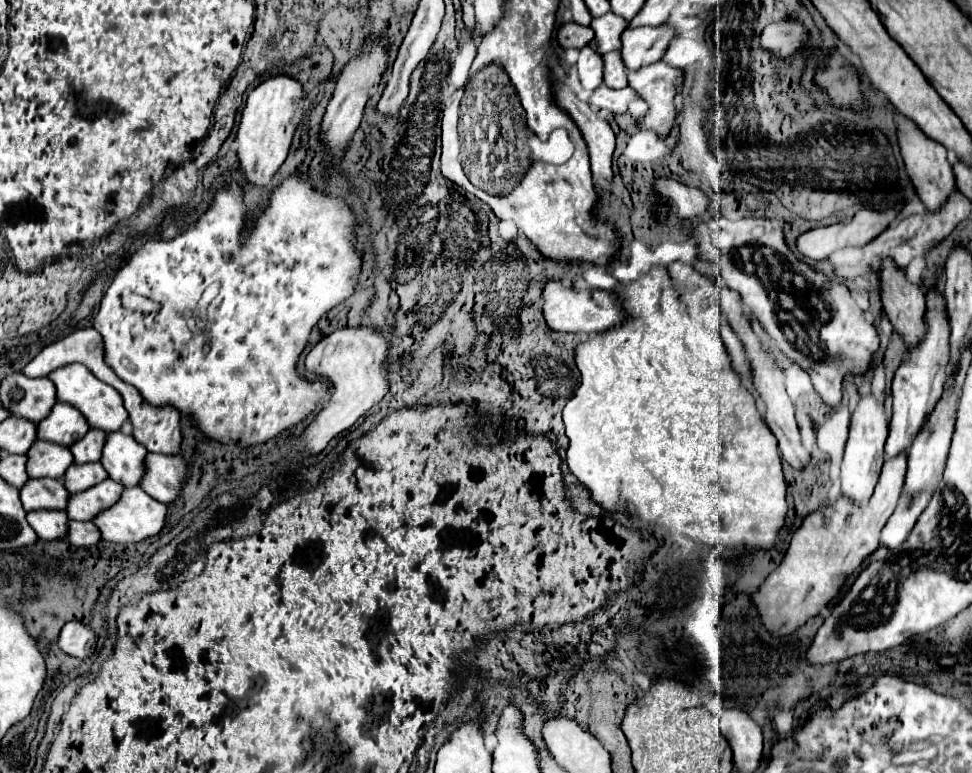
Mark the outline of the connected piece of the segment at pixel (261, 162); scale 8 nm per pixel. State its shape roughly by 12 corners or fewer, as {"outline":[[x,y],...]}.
{"outline":[[285,74],[249,94],[237,132],[247,182],[285,162],[303,84]]}

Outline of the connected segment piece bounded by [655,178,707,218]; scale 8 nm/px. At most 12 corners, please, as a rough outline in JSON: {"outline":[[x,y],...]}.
{"outline":[[661,178],[655,190],[681,218],[705,210],[705,194]]}

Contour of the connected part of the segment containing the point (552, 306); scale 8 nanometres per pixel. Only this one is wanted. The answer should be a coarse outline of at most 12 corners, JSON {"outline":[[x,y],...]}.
{"outline":[[547,280],[543,318],[555,332],[595,334],[625,320],[613,292]]}

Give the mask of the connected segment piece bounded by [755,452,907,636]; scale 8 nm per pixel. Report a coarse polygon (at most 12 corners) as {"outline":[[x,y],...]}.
{"outline":[[907,452],[875,492],[803,518],[755,594],[771,634],[791,636],[879,548]]}

